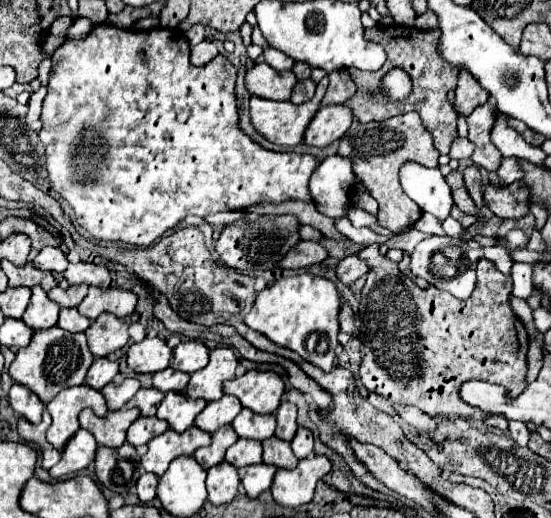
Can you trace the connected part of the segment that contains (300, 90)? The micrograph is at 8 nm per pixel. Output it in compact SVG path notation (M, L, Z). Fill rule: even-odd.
M303 80L303 82L297 82L295 88L293 88L293 94L291 94L291 102L295 104L303 104L307 100L311 100L315 94L315 84L311 80Z

